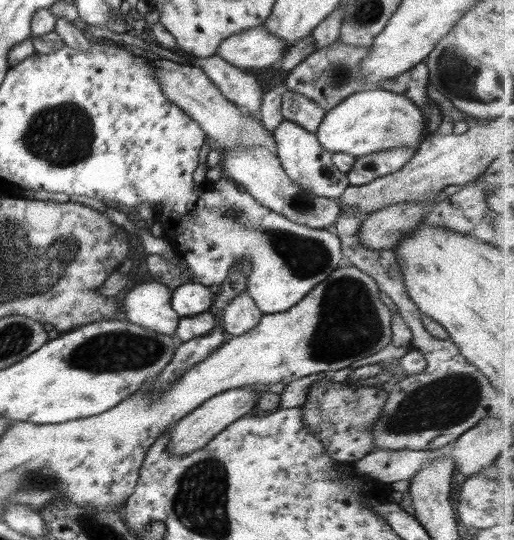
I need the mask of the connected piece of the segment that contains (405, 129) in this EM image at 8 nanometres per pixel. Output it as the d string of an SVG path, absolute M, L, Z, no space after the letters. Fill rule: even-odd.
M382 89L354 93L325 112L316 130L318 143L330 153L346 153L359 158L370 153L400 146L418 149L426 138L426 119L414 101Z

